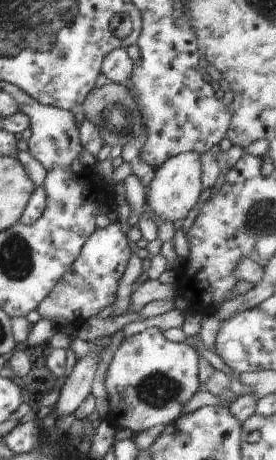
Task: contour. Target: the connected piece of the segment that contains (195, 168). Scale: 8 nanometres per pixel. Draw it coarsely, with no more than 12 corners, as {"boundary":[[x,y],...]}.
{"boundary":[[200,153],[157,167],[145,215],[182,222],[204,190]]}

